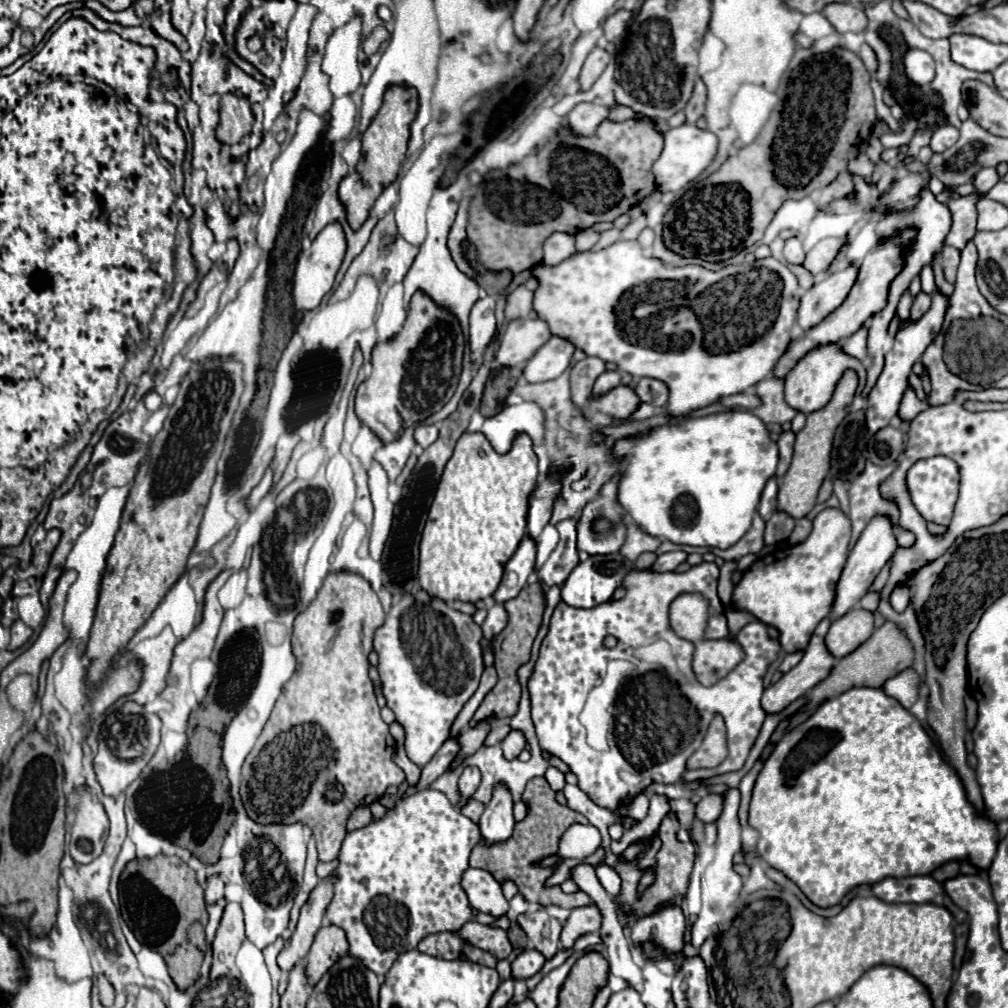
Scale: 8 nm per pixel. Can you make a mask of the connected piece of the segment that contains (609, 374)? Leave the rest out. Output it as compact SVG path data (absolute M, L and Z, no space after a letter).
M604 371L594 383L594 395L602 395L602 393L610 391L612 387L620 385L620 381L622 381L620 371Z

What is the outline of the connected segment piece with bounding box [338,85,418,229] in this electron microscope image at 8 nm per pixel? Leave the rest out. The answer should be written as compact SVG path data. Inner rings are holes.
M400 85L388 87L388 91L384 93L382 107L378 109L376 117L372 119L372 123L360 137L362 139L362 159L358 161L356 169L340 181L338 195L340 195L340 201L346 205L348 223L352 225L352 229L358 229L366 221L372 203L378 199L382 189L396 179L398 169L406 155L410 123L416 117L416 111L418 111L418 95L416 95L414 87L400 87Z

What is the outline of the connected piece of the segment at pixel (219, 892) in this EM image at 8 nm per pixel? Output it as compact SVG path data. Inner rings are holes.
M212 875L206 879L206 903L216 903L220 897L224 897L224 881L218 875Z

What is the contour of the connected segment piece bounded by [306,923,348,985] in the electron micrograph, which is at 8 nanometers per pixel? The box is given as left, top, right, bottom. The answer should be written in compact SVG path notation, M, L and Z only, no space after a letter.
M332 923L322 925L306 955L308 983L314 985L346 951L348 951L348 939L344 931L340 931L340 927L332 927Z

